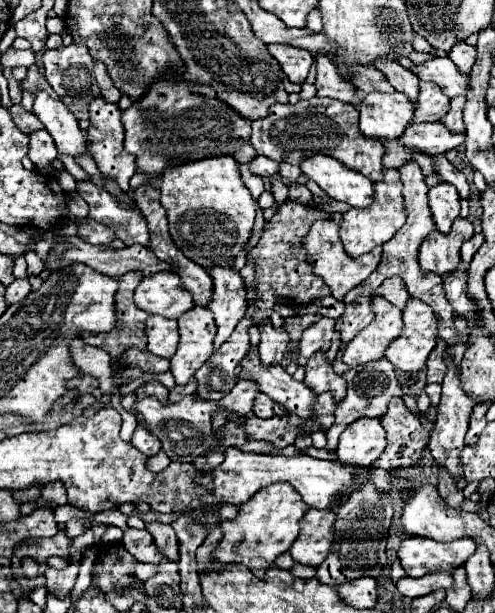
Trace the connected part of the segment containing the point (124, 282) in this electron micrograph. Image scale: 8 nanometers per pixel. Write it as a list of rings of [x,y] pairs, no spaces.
[[[140,270],[128,272],[118,278],[118,292],[116,292],[116,326],[112,332],[106,334],[90,334],[82,332],[80,338],[90,344],[106,350],[114,358],[122,354],[128,346],[140,346],[146,348],[146,338],[144,338],[144,322],[148,314],[140,308],[134,306],[132,294],[134,288],[140,284],[144,276]]]

